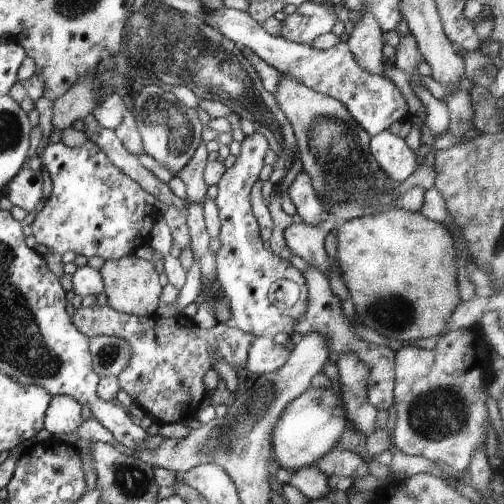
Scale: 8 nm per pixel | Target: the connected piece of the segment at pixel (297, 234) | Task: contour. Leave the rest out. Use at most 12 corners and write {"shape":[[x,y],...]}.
{"shape":[[292,223],[284,238],[292,254],[328,276],[335,260],[324,249],[333,228]]}

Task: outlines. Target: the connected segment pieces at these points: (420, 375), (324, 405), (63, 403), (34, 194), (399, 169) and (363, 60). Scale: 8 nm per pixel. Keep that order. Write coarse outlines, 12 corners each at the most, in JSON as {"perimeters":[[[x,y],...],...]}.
{"perimeters":[[[474,327],[395,352],[391,438],[465,471],[494,350]],[[310,386],[272,429],[274,459],[316,465],[347,424],[341,396]],[[66,395],[52,397],[44,435],[70,436],[82,424],[82,405]],[[22,167],[6,186],[28,212],[42,199],[42,174]],[[389,130],[371,136],[369,149],[396,184],[417,169],[414,151]],[[360,9],[347,41],[363,69],[384,75],[383,30]]]}

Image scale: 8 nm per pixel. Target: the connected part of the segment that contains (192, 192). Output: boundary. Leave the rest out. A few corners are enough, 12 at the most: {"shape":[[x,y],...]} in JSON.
{"shape":[[206,143],[197,146],[176,174],[188,201],[203,203],[208,185],[203,174],[208,161]]}

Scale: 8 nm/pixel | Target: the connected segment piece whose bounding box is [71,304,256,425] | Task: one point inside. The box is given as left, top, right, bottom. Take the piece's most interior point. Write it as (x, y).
(169, 356)

